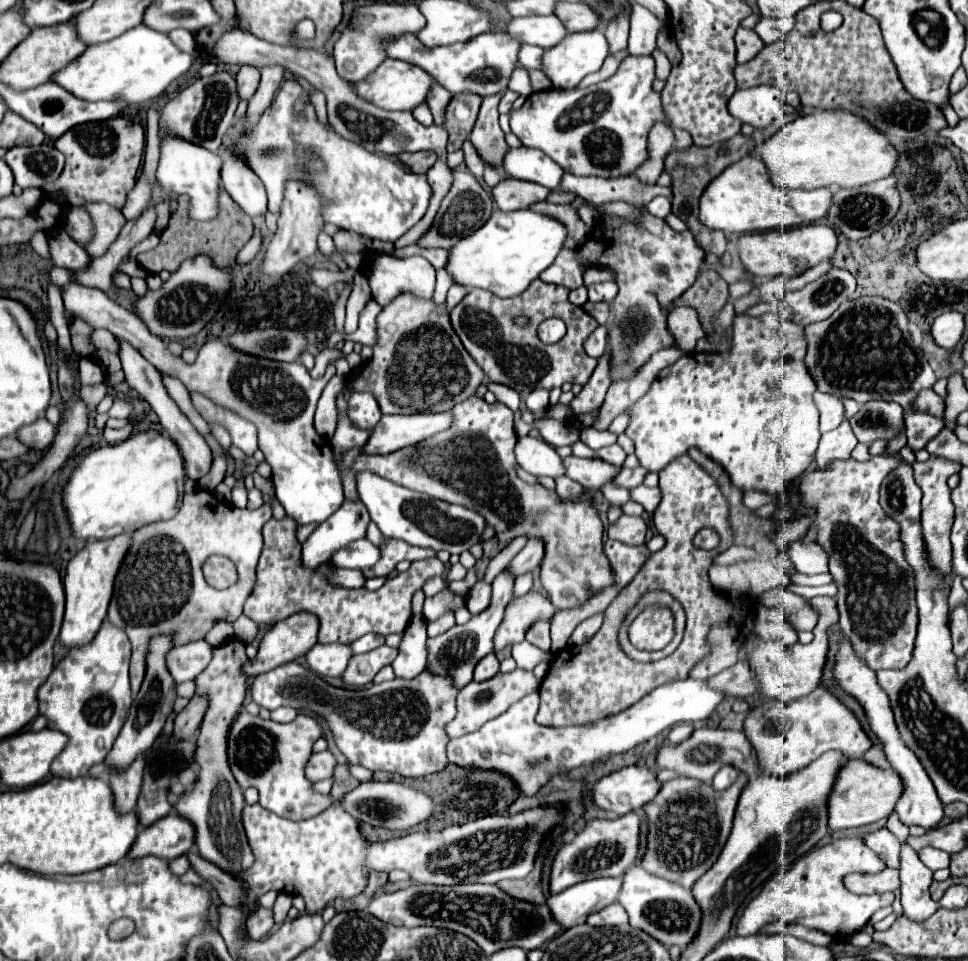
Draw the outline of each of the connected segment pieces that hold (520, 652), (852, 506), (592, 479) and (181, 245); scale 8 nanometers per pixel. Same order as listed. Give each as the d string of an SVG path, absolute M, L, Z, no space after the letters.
M519 642L513 646L513 658L517 662L517 668L523 670L533 670L539 662L549 662L551 660L551 652L541 652L539 648L535 648L529 642Z
M875 456L865 462L847 458L833 460L825 468L815 468L805 474L799 484L801 506L815 512L815 542L829 554L829 572L837 584L839 628L851 640L855 652L867 660L875 670L903 668L911 660L917 636L917 604L915 604L915 572L903 556L903 542L899 542L899 524L895 524L879 506L881 480L899 466L899 460Z
M567 456L563 464L567 468L567 476L571 480L577 480L583 486L589 486L589 490L599 490L599 486L607 484L621 472L621 466L609 464L605 460L595 460L595 458L585 460L585 458Z
M223 190L219 192L219 216L209 222L191 220L189 200L187 200L187 196L179 196L179 206L171 214L167 228L161 232L157 248L153 248L151 252L139 254L137 262L151 274L159 274L161 270L175 272L185 258L191 258L195 254L209 254L213 258L213 262L219 264L221 268L233 268L237 264L239 250L249 242L251 236L253 236L251 216L247 216L247 212L243 212L231 200L231 196L227 196L227 192L223 192Z

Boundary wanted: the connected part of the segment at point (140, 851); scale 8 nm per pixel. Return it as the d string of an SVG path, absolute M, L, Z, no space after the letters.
M169 814L149 828L143 828L127 852L127 858L139 856L159 856L165 860L173 860L183 856L193 846L195 830L193 826L177 814Z

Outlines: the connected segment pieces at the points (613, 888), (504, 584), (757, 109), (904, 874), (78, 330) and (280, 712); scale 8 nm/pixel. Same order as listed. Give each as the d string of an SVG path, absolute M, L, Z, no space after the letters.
M595 878L579 882L555 896L547 898L551 916L561 928L571 928L575 924L585 924L587 916L599 912L617 900L621 890L619 878Z
M507 570L499 572L491 584L493 586L491 606L485 612L481 612L479 616L473 616L463 626L455 624L445 634L439 634L439 636L427 640L427 666L425 666L427 672L431 672L433 676L451 678L455 688L463 688L465 684L469 684L473 680L473 670L475 670L477 662L493 650L493 634L495 634L499 622L503 620L507 602L513 598L513 582L515 582L515 576L511 576L511 572L507 572Z
M775 86L737 90L729 100L729 112L753 128L767 128L785 104L785 94Z
M901 854L899 878L903 914L915 922L927 920L939 908L939 904L929 896L933 872L919 860L917 854Z
M75 318L73 324L69 326L71 330L71 342L73 342L73 350L79 354L79 356L91 356L95 352L95 346L91 342L91 332L93 328L81 320L81 318Z
M277 708L271 712L271 720L275 722L291 722L299 712L295 708Z

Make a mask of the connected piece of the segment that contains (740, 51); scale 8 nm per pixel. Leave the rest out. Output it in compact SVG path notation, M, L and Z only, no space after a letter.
M743 26L737 28L735 44L737 44L737 62L739 64L745 64L745 62L753 60L759 54L759 50L765 46L761 42L761 38L755 34L755 30L747 30Z

